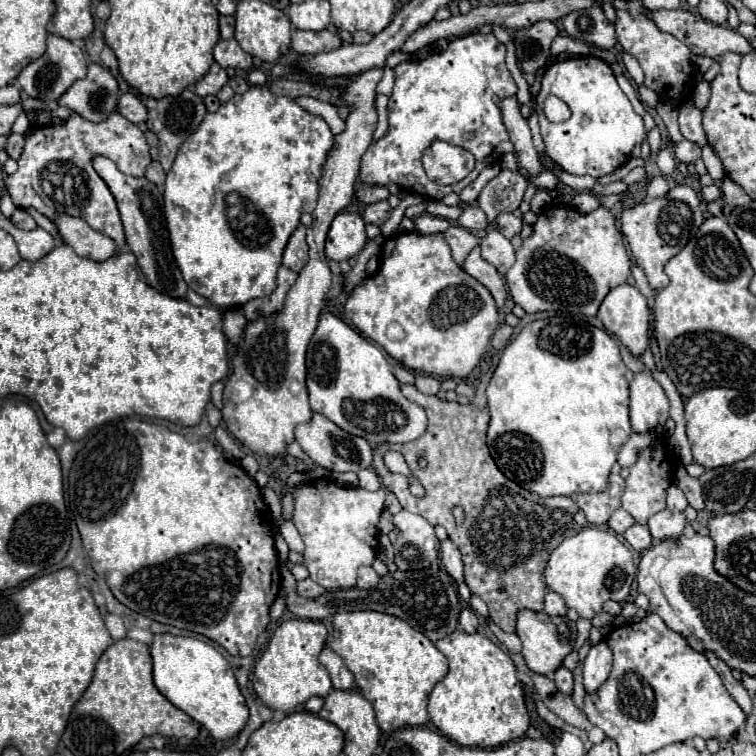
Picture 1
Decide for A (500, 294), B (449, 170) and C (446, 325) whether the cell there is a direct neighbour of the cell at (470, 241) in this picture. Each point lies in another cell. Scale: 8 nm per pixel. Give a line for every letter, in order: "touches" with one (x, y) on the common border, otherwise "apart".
A: touches (468, 254)
B: apart
C: touches (450, 250)

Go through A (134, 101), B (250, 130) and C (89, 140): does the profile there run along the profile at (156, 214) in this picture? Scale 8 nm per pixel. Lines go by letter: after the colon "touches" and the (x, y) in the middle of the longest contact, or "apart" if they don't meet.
A: apart
B: touches (169, 242)
C: touches (111, 191)

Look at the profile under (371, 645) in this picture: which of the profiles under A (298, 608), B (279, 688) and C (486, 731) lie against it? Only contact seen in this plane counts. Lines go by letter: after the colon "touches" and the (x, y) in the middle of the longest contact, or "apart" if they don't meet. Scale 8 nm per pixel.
A: touches (388, 614)
B: touches (328, 638)
C: touches (438, 682)

